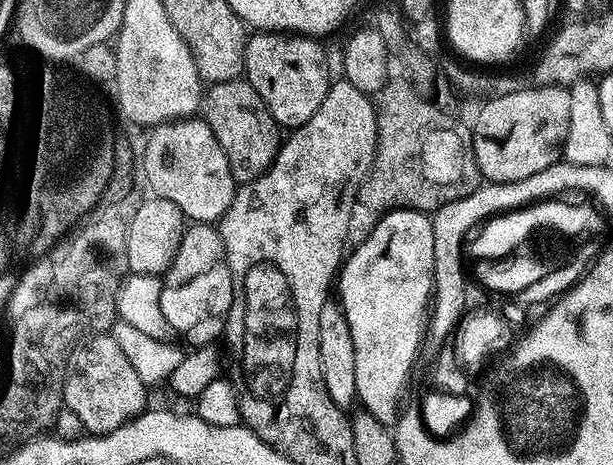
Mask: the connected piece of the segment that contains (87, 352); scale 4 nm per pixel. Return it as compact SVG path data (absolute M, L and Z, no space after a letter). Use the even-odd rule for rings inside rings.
M92 335L73 352L64 379L64 403L82 419L82 427L92 435L109 433L145 412L149 404L146 386L122 347L110 335Z

